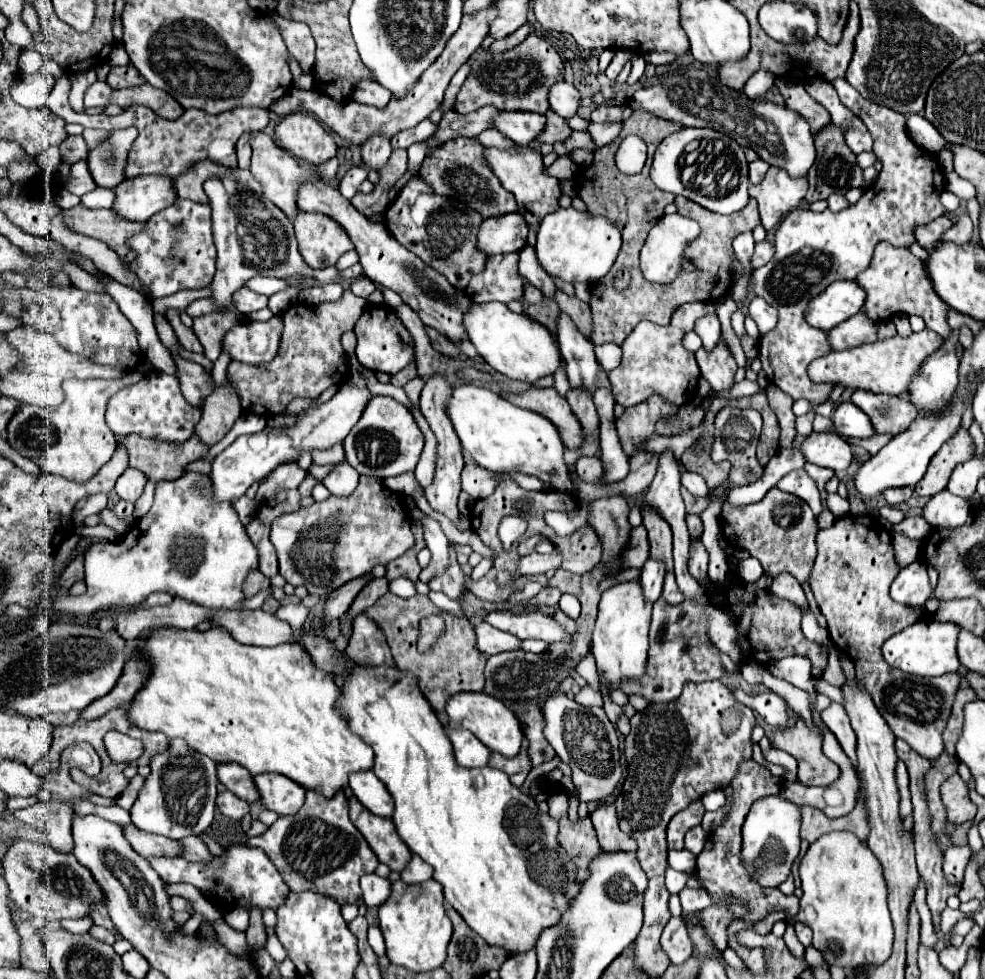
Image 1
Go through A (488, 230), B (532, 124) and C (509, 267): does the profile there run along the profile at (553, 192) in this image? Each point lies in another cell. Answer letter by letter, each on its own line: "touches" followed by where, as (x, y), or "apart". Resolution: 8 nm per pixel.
A: touches (523, 217)
B: touches (524, 144)
C: apart

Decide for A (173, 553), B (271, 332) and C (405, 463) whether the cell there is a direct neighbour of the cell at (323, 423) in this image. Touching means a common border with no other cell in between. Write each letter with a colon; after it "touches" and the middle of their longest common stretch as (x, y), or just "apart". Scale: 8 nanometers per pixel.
A: touches (208, 495)
B: apart
C: touches (358, 420)

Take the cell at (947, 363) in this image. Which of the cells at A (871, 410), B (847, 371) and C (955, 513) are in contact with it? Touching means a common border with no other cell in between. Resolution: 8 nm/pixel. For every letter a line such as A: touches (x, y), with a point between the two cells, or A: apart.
A: touches (913, 404)
B: touches (922, 364)
C: apart

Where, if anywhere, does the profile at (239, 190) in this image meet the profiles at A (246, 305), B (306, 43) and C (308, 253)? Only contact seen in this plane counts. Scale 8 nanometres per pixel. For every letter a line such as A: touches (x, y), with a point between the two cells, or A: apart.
A: touches (235, 291)
B: apart
C: touches (298, 248)

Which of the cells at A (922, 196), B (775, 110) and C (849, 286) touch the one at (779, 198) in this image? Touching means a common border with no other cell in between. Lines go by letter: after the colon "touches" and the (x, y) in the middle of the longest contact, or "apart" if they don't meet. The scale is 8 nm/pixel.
A: touches (784, 216)
B: touches (788, 172)
C: apart

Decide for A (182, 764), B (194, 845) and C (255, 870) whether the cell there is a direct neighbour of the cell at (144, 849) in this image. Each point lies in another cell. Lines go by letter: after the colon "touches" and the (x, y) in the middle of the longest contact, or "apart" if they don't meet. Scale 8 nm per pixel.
A: touches (154, 833)
B: touches (183, 846)
C: touches (163, 857)

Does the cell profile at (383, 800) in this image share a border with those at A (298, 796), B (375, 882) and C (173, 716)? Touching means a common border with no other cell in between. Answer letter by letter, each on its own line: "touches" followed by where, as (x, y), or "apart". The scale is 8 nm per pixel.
A: apart
B: apart
C: touches (356, 771)

